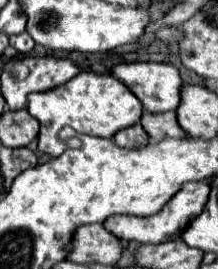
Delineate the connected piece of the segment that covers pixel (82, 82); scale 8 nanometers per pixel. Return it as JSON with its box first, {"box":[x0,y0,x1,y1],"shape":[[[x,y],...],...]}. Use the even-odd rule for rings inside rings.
{"box":[27,71,143,157],"shape":[[[81,71],[81,75],[73,77],[69,83],[57,89],[29,95],[27,111],[41,123],[41,131],[37,137],[39,151],[49,153],[51,157],[57,157],[63,153],[63,141],[59,139],[61,127],[69,125],[77,133],[89,133],[95,137],[113,137],[119,129],[125,129],[141,119],[143,105],[112,74],[97,77],[92,71]]]}

